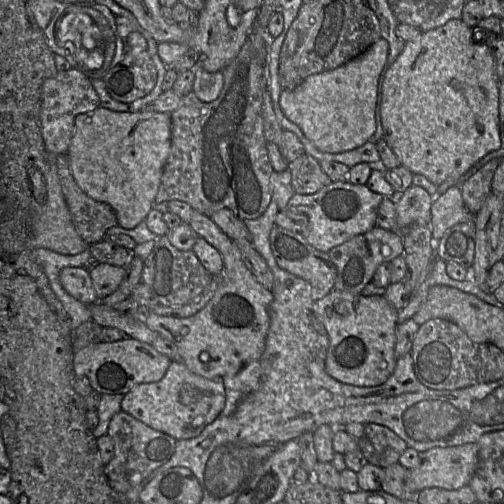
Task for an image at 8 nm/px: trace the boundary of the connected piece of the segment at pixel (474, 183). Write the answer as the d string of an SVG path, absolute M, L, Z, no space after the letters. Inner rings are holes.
M493 159L462 183L460 190L467 209L476 214L492 192L492 181L502 159Z

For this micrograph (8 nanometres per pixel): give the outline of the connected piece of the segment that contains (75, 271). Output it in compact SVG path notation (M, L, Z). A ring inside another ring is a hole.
M64 267L59 273L59 280L65 291L78 301L87 305L98 302L89 268Z

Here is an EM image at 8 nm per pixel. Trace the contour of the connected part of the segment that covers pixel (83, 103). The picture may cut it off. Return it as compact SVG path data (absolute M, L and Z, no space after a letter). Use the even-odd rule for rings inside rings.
M70 68L43 82L40 105L40 126L44 145L51 155L67 154L74 133L75 118L100 106L100 99L91 79L81 71Z

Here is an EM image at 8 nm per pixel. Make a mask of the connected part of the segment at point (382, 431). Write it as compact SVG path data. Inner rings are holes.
M375 423L365 424L364 433L358 439L358 448L367 462L382 469L397 463L407 447L392 430Z

